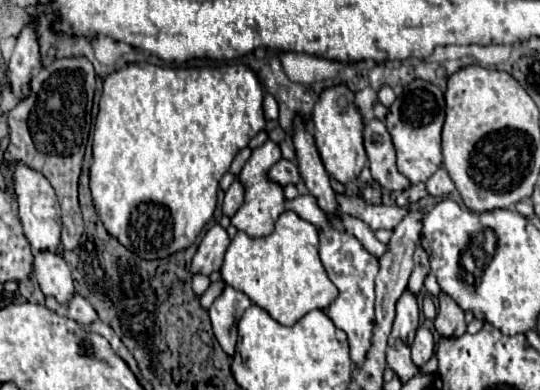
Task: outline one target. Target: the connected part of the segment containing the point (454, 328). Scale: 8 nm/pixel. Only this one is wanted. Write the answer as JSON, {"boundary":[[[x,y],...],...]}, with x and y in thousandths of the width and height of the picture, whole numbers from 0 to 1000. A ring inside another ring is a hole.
{"boundary":[[[820,746],[809,756],[809,772],[813,772],[809,813],[806,813],[809,854],[828,859],[828,864],[857,859],[865,844],[865,828],[857,818],[857,792]]]}

